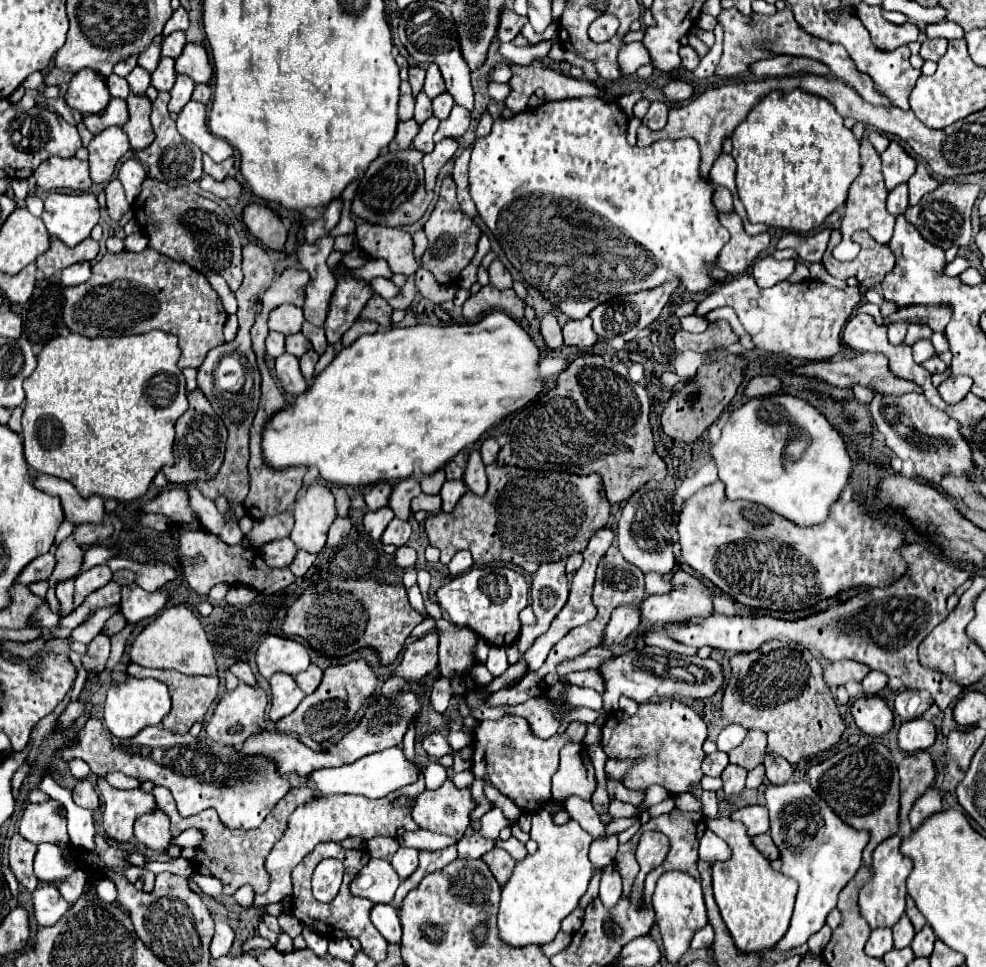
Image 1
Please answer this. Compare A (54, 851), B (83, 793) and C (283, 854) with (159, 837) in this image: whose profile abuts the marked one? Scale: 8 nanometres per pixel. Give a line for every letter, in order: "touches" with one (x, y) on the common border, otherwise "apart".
A: apart
B: apart
C: apart

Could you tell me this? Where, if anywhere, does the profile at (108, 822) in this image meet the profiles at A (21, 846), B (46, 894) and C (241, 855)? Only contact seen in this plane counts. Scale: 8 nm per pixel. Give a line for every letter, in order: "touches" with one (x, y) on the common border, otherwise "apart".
A: apart
B: apart
C: touches (156, 799)

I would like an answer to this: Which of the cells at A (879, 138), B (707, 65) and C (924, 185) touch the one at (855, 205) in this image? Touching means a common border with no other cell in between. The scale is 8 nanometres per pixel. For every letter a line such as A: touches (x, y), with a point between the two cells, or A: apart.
A: touches (873, 144)
B: apart
C: apart

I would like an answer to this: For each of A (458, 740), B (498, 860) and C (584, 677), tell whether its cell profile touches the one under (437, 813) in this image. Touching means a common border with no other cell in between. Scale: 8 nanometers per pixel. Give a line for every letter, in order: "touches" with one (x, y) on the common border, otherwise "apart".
A: apart
B: apart
C: apart

